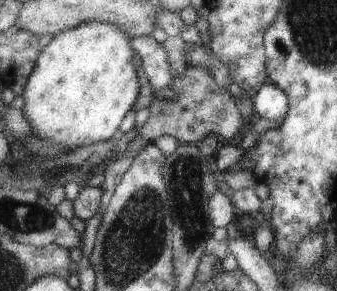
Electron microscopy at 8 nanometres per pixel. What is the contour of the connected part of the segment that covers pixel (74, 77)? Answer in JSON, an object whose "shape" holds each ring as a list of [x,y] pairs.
{"shape":[[[87,22],[56,34],[39,55],[21,95],[24,98],[21,111],[35,132],[59,148],[83,147],[119,136],[123,120],[135,112],[135,104],[139,104],[139,96],[143,96],[143,80],[139,80],[139,68],[135,68],[132,43],[133,39],[121,26],[107,22]]]}

